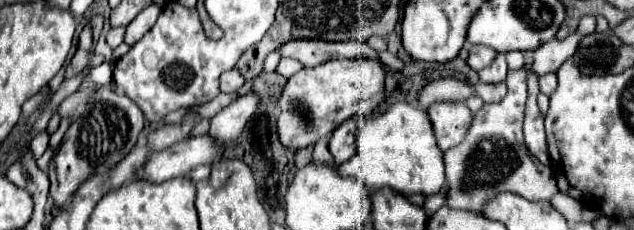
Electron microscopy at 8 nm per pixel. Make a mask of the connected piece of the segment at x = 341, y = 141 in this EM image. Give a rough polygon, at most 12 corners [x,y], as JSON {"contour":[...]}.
{"contour":[[357,118],[335,128],[329,150],[335,164],[355,154]]}

